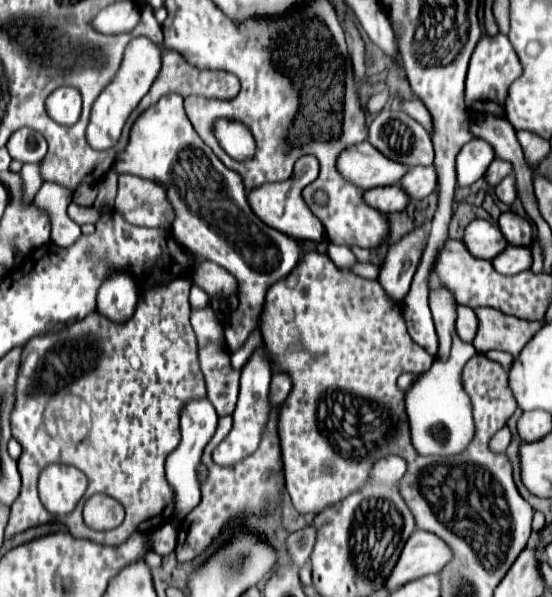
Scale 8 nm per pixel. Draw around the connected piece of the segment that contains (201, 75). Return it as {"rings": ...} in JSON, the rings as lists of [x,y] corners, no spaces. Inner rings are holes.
{"rings":[[[165,51],[163,55],[163,67],[161,67],[161,73],[159,77],[155,79],[155,89],[151,89],[145,99],[159,99],[167,93],[179,93],[183,97],[191,95],[191,93],[197,93],[197,95],[205,95],[205,97],[219,97],[219,99],[231,99],[239,93],[239,79],[235,79],[235,75],[231,73],[205,73],[205,71],[199,71],[195,67],[191,67],[177,51]]]}

